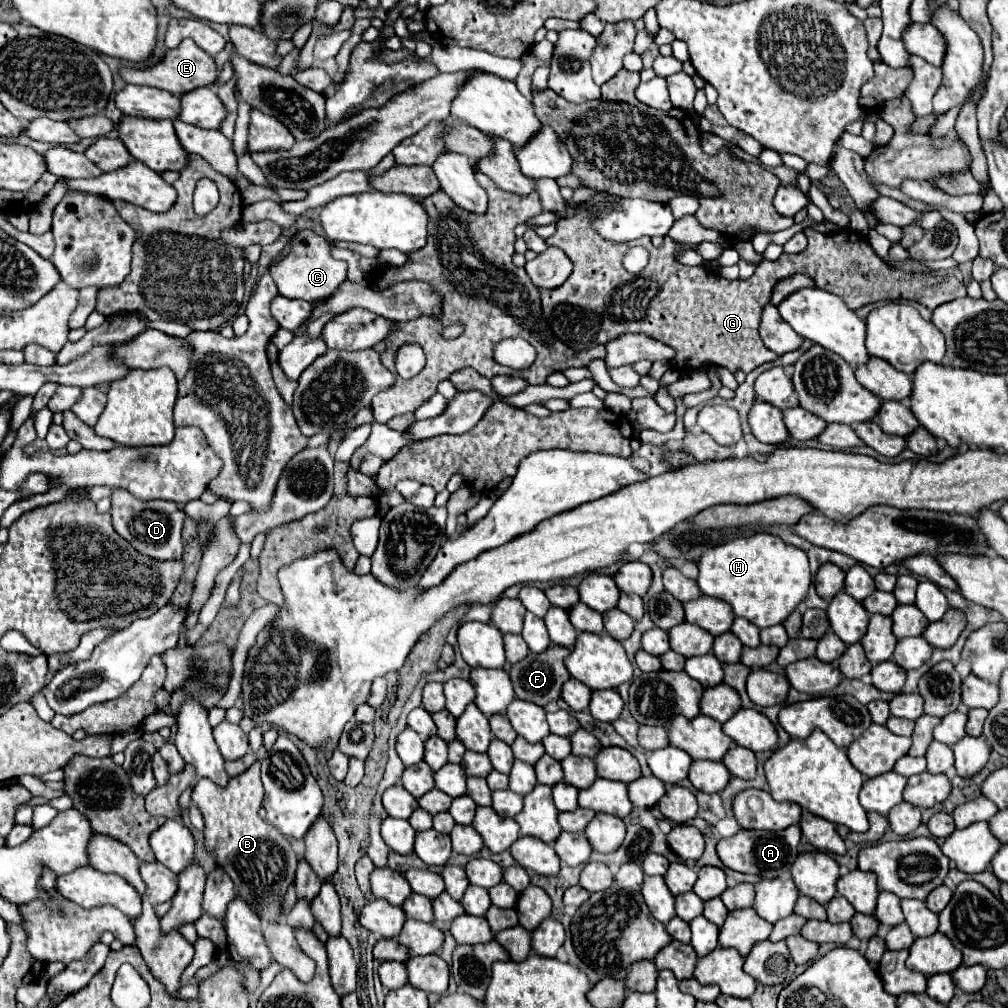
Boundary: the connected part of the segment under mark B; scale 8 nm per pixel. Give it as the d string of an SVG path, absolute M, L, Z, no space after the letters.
M253 764L243 776L231 778L227 788L219 788L217 784L211 784L211 780L199 780L193 788L191 800L201 810L205 820L205 848L215 856L217 866L229 874L239 898L245 900L261 920L267 924L277 924L283 916L285 892L295 882L299 858L291 846L291 840L259 818L259 808L263 802L259 766L261 764Z

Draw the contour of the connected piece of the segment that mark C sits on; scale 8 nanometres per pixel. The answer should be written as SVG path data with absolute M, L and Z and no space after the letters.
M301 230L293 234L289 256L269 268L279 294L291 300L307 300L311 304L325 302L329 296L333 296L339 284L347 280L347 264L331 258L329 246L331 244L325 238L317 236L313 230Z

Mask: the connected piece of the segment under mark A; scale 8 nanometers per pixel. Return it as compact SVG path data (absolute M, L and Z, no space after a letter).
M789 826L787 830L781 832L759 832L759 830L739 830L731 838L723 838L717 844L717 854L721 862L743 874L757 874L761 878L789 878L791 864L795 862L799 850L799 840L801 840L801 828L799 826Z

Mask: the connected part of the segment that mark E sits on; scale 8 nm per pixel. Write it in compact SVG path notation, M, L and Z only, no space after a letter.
M185 40L183 46L175 48L175 50L169 50L167 56L153 68L147 68L147 70L135 70L135 68L121 68L123 72L123 80L127 84L139 84L139 86L153 86L153 88L161 88L161 90L167 90L175 96L183 96L191 90L197 90L197 88L203 88L203 86L209 86L217 80L219 76L219 70L215 66L215 60L203 52L199 46L195 46L191 40Z

